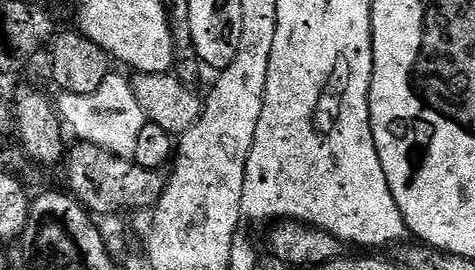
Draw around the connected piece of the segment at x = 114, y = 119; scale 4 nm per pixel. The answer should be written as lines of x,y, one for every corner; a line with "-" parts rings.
112,72
105,80
105,84
101,84
101,88
97,88
97,92
89,92
88,94
64,94
60,93
57,98
57,109
59,117
65,123
66,129
71,130
74,136
80,142
88,142
102,150
108,150
110,154
115,154
119,158
134,159
137,152
137,135
141,132
145,121
141,112
141,104
137,104
137,96
133,96
133,88
130,81
126,77
122,78
119,72

